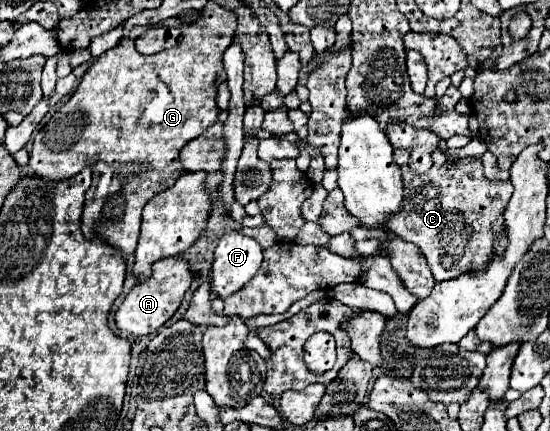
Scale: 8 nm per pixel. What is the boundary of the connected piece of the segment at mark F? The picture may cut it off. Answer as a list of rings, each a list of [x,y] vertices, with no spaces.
[[[227,232],[217,248],[211,268],[211,292],[219,298],[227,298],[243,288],[259,270],[263,260],[263,248],[241,232]]]

